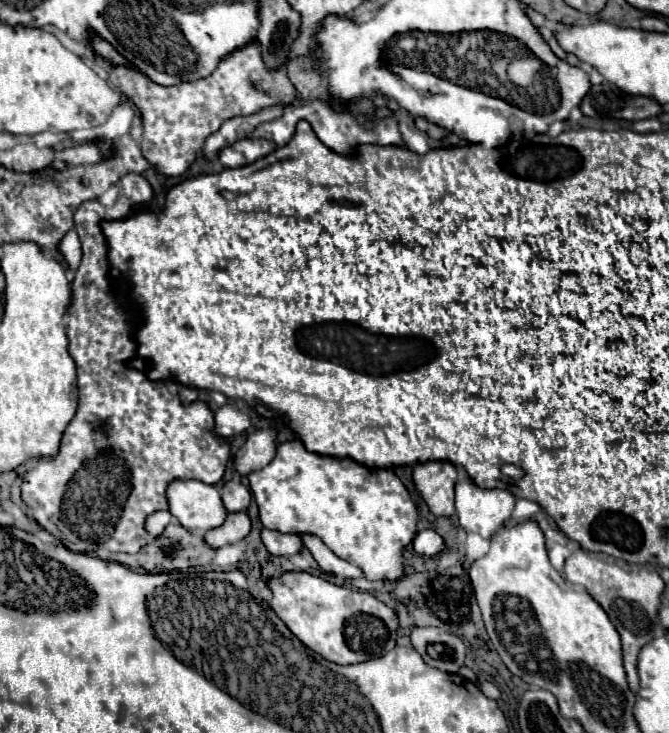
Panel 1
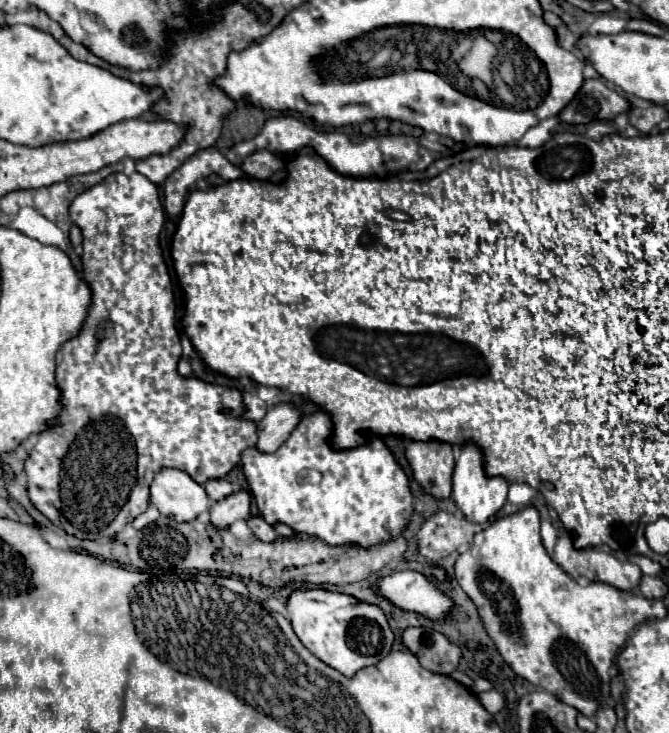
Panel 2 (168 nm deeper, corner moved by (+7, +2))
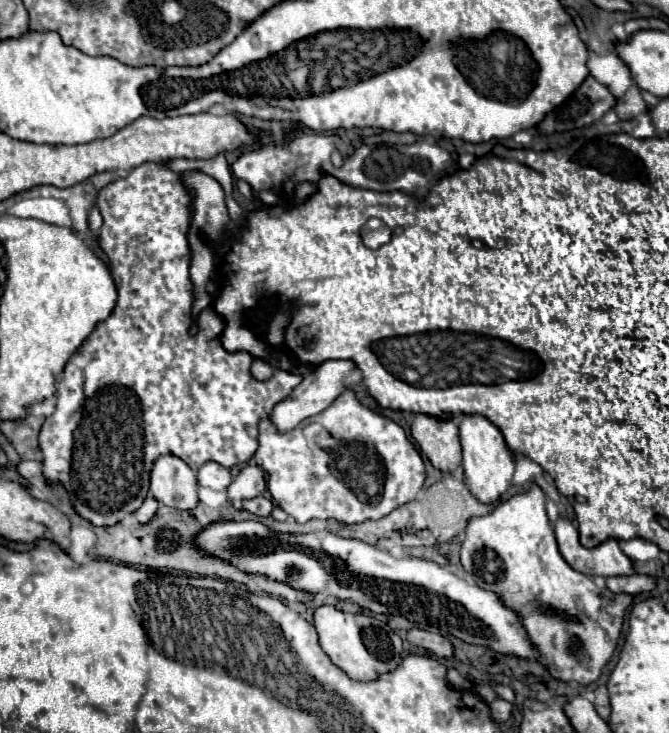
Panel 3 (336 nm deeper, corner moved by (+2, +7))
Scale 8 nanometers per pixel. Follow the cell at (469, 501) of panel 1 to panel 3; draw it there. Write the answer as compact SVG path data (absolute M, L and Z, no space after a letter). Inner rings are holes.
M461 416L459 432L461 432L461 446L463 446L465 484L469 486L469 492L481 504L491 504L499 500L511 486L513 472L515 472L515 460L503 440L503 434L499 432L497 426L493 426L483 416Z

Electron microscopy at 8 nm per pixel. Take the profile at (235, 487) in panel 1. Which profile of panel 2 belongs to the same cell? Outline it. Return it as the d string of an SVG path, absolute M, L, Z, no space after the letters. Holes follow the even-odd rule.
M210 479L210 481L204 483L204 489L206 489L210 501L224 499L224 497L228 497L232 493L232 485L226 479Z

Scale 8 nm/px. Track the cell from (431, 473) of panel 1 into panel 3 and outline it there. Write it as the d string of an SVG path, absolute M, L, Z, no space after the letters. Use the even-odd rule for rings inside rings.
M415 414L411 436L429 462L443 474L451 474L461 466L459 428L453 420L437 420L425 414Z

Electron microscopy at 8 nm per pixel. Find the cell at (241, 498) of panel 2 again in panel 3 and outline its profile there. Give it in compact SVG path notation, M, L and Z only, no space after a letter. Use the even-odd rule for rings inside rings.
M255 464L243 468L239 472L239 476L229 484L227 488L227 498L231 502L239 502L239 500L249 500L249 498L255 498L259 494L263 494L265 490L265 476L263 476L263 470Z

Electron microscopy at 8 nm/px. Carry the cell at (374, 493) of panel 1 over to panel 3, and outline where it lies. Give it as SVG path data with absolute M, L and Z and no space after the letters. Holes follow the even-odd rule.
M343 392L329 408L325 408L321 414L307 418L291 432L275 432L273 424L269 420L261 420L259 424L259 448L255 452L255 462L263 470L267 470L269 480L267 488L277 502L289 516L293 516L297 522L309 522L313 518L321 520L337 520L341 524L361 524L365 520L379 520L393 512L395 508L411 502L417 498L423 482L425 482L425 466L419 456L419 452L413 448L413 444L407 440L405 430L395 424L393 420L373 412L371 408L359 404L353 392ZM319 422L327 434L337 440L337 448L309 448L307 440L303 436L303 426Z

